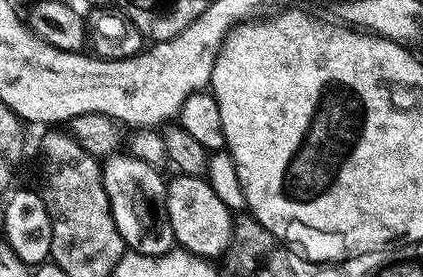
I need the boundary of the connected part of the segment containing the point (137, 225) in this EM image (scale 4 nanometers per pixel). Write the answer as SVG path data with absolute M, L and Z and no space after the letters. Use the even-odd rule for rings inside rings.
M133 155L108 156L102 162L103 186L109 194L109 207L113 211L113 223L121 231L124 246L132 253L146 257L160 257L176 248L173 223L169 223L167 210L167 181L154 165L145 163Z

